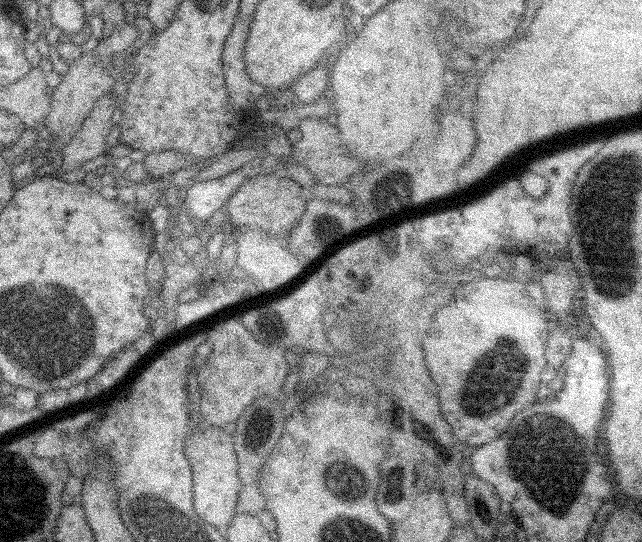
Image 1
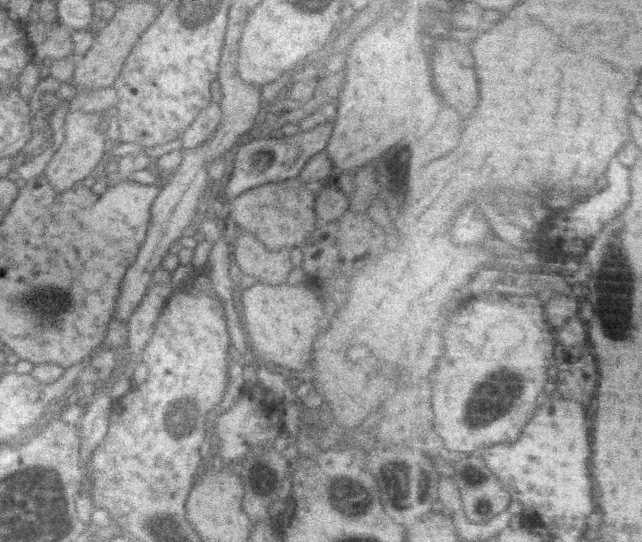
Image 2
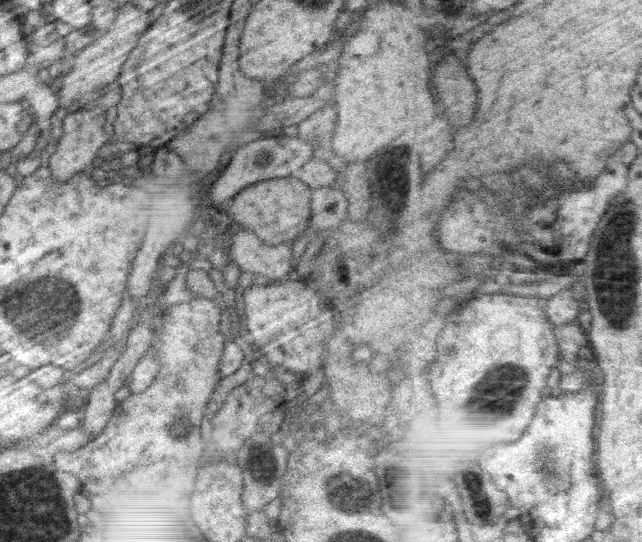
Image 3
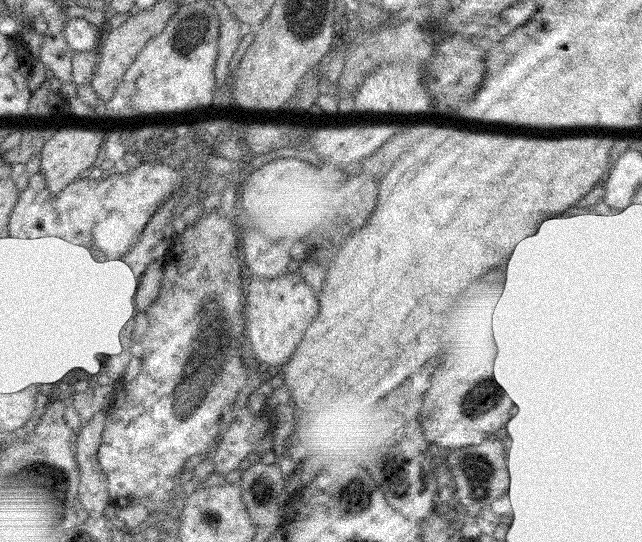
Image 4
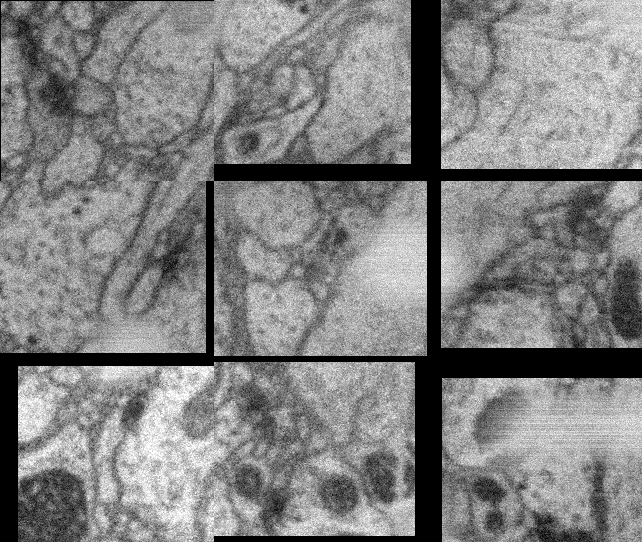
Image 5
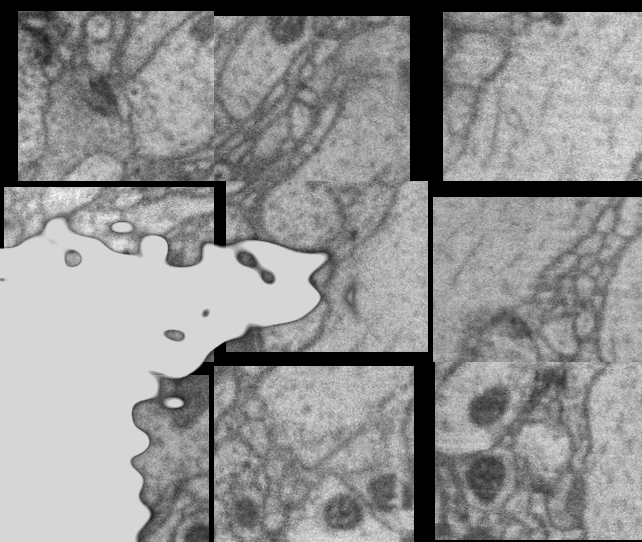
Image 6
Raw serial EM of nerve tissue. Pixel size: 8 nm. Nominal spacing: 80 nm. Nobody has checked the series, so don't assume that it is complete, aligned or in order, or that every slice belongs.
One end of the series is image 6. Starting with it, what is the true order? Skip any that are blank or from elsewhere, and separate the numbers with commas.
6, 4, 5, 2, 3, 1

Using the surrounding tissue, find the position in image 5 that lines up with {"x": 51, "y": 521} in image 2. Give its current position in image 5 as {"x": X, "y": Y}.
{"x": 68, "y": 525}

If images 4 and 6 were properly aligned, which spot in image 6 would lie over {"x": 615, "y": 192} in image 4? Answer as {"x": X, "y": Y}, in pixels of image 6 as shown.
{"x": 620, "y": 222}

